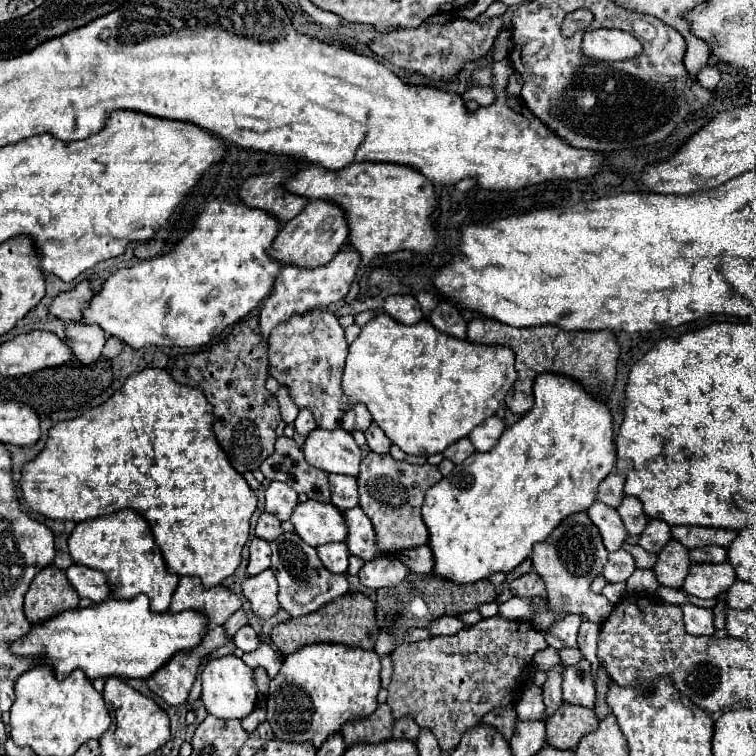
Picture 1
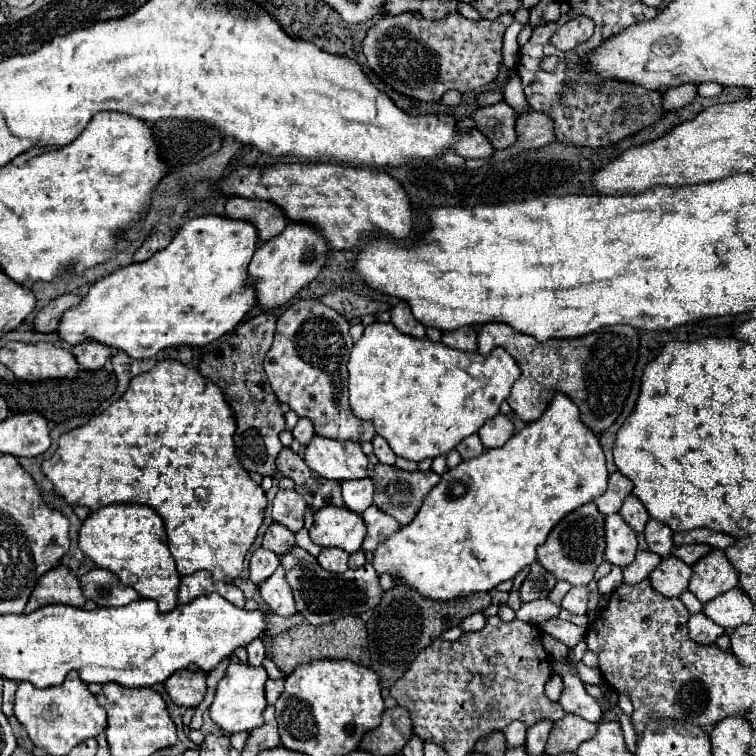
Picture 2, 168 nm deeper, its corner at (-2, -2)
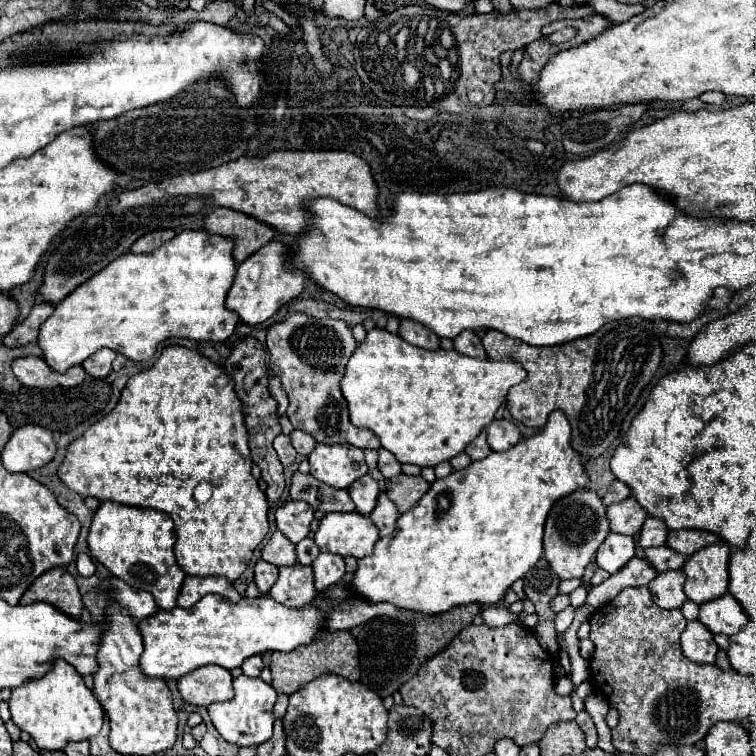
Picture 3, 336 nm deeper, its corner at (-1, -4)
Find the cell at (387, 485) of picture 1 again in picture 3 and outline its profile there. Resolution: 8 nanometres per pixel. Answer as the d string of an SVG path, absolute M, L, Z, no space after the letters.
M404 473L386 481L386 493L396 503L400 513L412 509L428 489L430 489L428 481L424 481L422 477L412 477Z

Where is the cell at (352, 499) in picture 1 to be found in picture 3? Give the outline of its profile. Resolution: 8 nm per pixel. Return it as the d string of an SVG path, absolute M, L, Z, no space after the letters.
M372 475L360 477L356 483L352 483L352 487L348 491L356 503L356 511L362 515L370 515L372 509L376 507L376 499L380 493L380 487L374 481L374 477Z

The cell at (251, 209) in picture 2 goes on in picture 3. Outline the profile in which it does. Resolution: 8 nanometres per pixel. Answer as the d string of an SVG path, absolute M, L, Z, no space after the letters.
M214 209L204 219L204 231L210 235L222 235L232 239L232 255L236 263L242 263L276 235L272 227L258 223L256 219L232 209Z

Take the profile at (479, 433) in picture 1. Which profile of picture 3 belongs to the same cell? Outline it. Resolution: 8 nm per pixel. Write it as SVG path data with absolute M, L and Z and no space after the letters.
M506 419L492 421L486 433L488 433L488 443L492 451L506 451L520 441L520 429L512 421L506 421Z

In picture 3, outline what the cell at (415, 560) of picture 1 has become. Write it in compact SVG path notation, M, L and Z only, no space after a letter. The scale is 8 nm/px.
M380 493L376 509L370 513L370 519L380 529L380 537L386 537L386 535L390 535L394 531L394 525L396 525L398 517L400 517L400 513L398 513L396 505L388 499L386 493Z

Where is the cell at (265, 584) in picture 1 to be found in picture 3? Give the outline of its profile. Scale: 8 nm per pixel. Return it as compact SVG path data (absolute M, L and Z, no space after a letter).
M280 567L280 577L268 595L286 607L302 607L304 603L310 603L316 597L312 567Z

